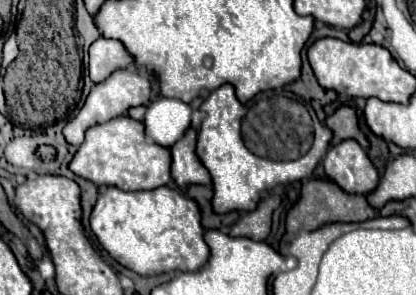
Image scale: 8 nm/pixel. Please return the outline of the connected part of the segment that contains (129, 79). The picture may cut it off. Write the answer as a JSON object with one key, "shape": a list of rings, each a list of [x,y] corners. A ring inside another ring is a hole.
{"shape":[[[115,70],[107,80],[99,82],[93,86],[93,90],[89,92],[83,108],[79,110],[79,114],[67,122],[67,126],[63,128],[63,134],[67,138],[69,144],[73,146],[81,146],[83,142],[83,136],[85,132],[93,126],[93,124],[101,124],[101,122],[107,122],[107,120],[113,120],[117,116],[125,116],[129,108],[135,108],[135,106],[145,106],[149,104],[153,96],[153,88],[151,88],[151,80],[149,76],[141,76],[137,74],[135,70]]]}

